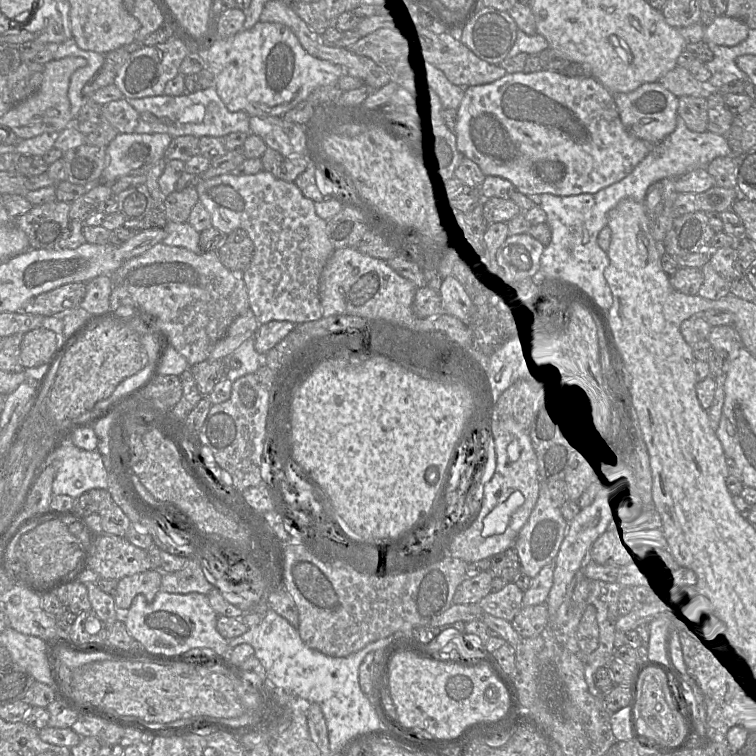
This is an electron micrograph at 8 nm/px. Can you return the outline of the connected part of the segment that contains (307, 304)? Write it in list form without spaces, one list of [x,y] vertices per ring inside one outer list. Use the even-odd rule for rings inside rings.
[[[262,170],[254,175],[236,176],[231,173],[227,173],[211,179],[200,180],[196,186],[196,190],[198,193],[199,201],[205,206],[211,215],[213,227],[218,229],[224,235],[228,235],[236,229],[244,229],[254,244],[254,255],[249,267],[243,272],[243,280],[248,294],[249,307],[252,310],[258,323],[262,325],[276,320],[290,321],[294,324],[300,324],[322,318],[323,315],[320,302],[321,273],[335,249],[331,244],[327,234],[327,221],[317,215],[315,210],[315,202],[313,202],[311,199],[306,198],[294,182],[286,182],[281,180],[265,170]]]

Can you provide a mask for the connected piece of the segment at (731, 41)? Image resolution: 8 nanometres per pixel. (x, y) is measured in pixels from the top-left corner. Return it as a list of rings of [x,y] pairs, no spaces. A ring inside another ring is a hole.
[[[720,15],[705,27],[703,40],[707,43],[732,47],[743,42],[748,37],[749,30],[744,22]]]

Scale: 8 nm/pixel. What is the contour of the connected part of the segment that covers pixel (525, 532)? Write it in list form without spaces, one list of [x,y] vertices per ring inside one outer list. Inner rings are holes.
[[[540,482],[537,503],[514,543],[522,565],[522,572],[534,578],[545,565],[552,563],[558,555],[567,527],[568,522],[562,516],[560,507],[556,506],[550,497],[547,482]]]

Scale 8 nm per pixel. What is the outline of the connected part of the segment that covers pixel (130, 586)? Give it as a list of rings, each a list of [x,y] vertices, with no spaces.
[[[151,569],[120,579],[114,595],[118,611],[127,612],[138,594],[145,595],[147,601],[152,602],[160,591],[162,574],[160,570]]]

